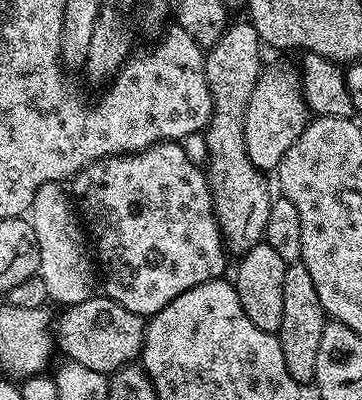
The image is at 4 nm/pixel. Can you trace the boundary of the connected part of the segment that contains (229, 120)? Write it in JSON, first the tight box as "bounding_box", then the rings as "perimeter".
{"bounding_box":[203,20,273,255],"perimeter":[[[232,20],[225,35],[217,39],[212,49],[206,50],[203,58],[203,74],[213,99],[213,111],[205,130],[205,172],[219,232],[231,255],[248,253],[254,245],[263,241],[265,223],[269,223],[269,211],[273,204],[273,196],[267,190],[267,181],[263,178],[266,177],[264,170],[253,167],[245,151],[245,107],[249,107],[249,99],[253,99],[253,87],[261,72],[261,42],[250,20],[242,20]]]}

